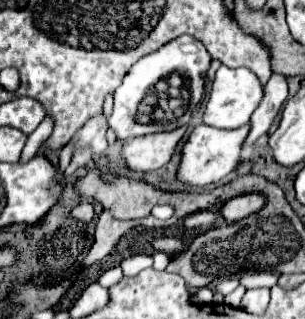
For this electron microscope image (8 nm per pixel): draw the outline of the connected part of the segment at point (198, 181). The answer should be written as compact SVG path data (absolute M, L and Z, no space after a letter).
M250 123L244 125L242 129L214 129L208 125L194 127L182 151L182 163L178 167L178 181L198 185L198 187L222 181L240 165L242 161L240 151L246 141L246 133L250 133Z

